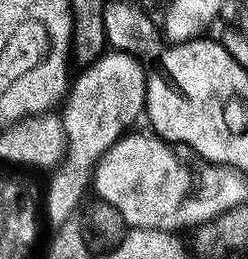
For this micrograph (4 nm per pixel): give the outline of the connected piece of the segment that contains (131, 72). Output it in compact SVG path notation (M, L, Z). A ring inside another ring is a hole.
M106 51L93 65L83 66L69 84L68 95L62 102L64 113L59 114L60 126L64 128L64 159L51 174L52 182L44 197L44 209L52 227L66 224L77 212L85 200L84 192L89 192L90 178L100 156L129 132L145 112L146 70L140 65L143 64L128 53Z

